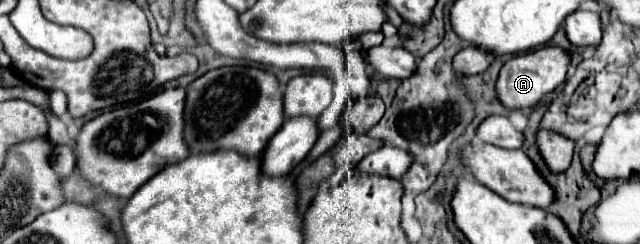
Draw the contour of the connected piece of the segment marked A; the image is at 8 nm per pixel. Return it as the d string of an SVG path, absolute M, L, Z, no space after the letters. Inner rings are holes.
M542 46L542 48L538 48L538 52L528 52L528 54L520 54L520 56L510 58L502 66L500 76L498 76L498 84L496 84L496 92L498 92L500 102L508 108L536 106L542 96L546 96L548 92L552 92L556 86L560 86L566 80L568 62L570 62L570 58L566 54L568 52L562 48Z

